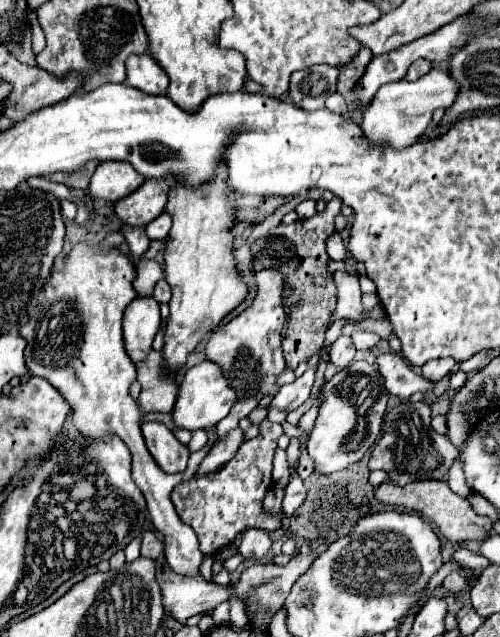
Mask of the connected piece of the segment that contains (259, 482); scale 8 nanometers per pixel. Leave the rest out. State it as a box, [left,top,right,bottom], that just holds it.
[171,420,283,556]

